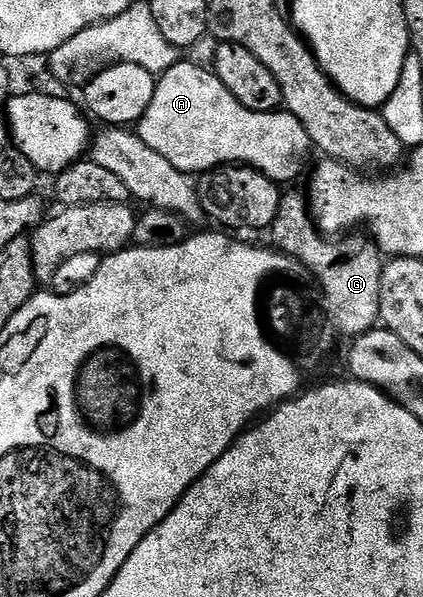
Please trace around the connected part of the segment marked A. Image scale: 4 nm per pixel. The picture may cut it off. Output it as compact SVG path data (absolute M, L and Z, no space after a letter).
M179 60L175 66L168 68L165 74L157 79L152 104L148 104L148 112L136 124L136 133L152 152L160 152L168 164L191 176L201 175L207 170L216 170L227 164L241 164L259 170L274 182L285 184L294 182L307 169L306 161L312 155L312 147L308 132L304 132L304 124L296 120L284 108L272 112L252 112L220 84L213 69L197 66L194 62Z

